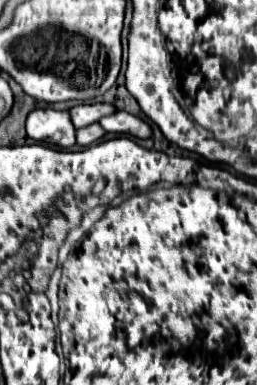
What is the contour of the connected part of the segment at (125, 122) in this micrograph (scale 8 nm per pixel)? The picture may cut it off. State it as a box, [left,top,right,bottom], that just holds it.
[100,111,152,139]

